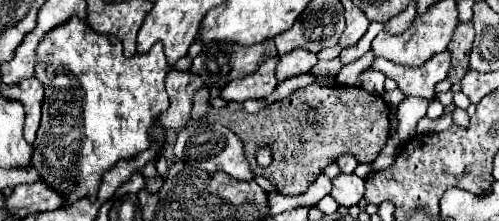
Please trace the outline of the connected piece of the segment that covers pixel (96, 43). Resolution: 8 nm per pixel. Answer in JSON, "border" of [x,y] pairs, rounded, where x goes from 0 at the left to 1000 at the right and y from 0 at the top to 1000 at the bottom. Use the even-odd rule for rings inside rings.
{"border":[[[144,77],[128,113],[100,131],[72,222],[72,339],[92,403],[84,475],[84,557],[68,638],[64,747],[76,765],[80,810],[108,837],[132,882],[132,928],[176,882],[192,900],[204,792],[224,765],[240,719],[261,719],[301,665],[301,566],[309,529],[337,493],[337,430],[329,357],[337,330],[337,276],[321,186],[297,240],[273,240],[248,258],[236,167],[200,158],[180,113]]]}

